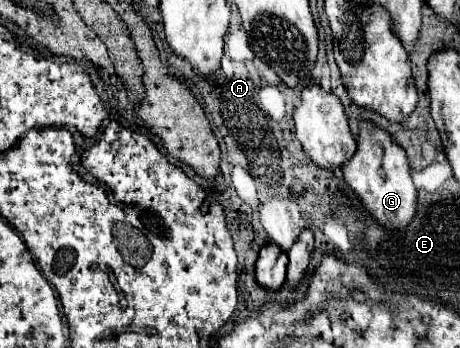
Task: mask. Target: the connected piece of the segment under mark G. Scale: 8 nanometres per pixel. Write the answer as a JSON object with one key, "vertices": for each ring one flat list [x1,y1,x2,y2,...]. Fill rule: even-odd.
{"vertices":[[367,126,359,132,357,152,353,154,351,160,347,160,341,166,343,178,359,194,365,208,373,214,373,218,381,226,385,226,385,228,397,228,397,226,405,228,413,220,415,208,417,208,417,192,415,192,413,180,411,180,407,156,405,156,405,150,387,132,381,132,379,136,381,136,379,142,381,142,383,148,371,138,371,130],[383,150,385,150,385,154,383,154],[381,162,383,162,383,170,385,170,387,178,383,178,379,174]]}

